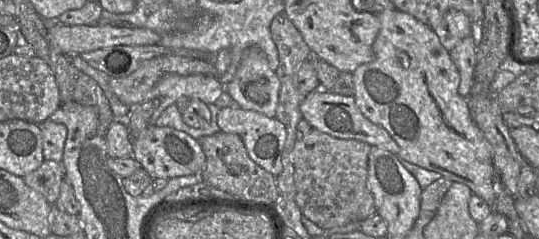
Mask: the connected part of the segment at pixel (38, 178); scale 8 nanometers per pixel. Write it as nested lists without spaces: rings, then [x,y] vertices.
[[[44,160],[34,171],[23,177],[25,184],[43,195],[54,205],[60,194],[60,187],[65,179],[65,170],[62,162]]]

